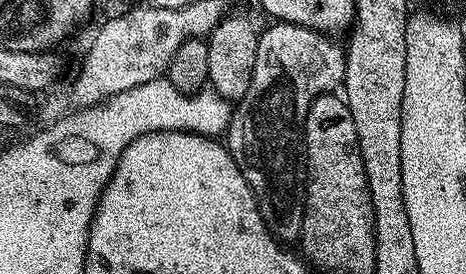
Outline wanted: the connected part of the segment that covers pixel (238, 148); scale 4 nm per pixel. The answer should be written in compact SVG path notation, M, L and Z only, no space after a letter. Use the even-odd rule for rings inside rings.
M284 22L270 23L270 28L260 33L257 38L257 49L255 50L255 68L251 75L251 84L247 89L246 96L236 101L235 107L232 109L229 126L227 129L227 147L229 153L233 156L233 161L239 166L239 170L243 174L243 178L247 178L247 186L251 186L251 190L255 194L255 202L259 206L259 214L263 214L263 222L267 226L267 230L275 237L276 240L282 242L296 241L301 235L301 227L303 226L303 214L305 213L305 186L303 183L303 129L305 119L307 118L307 110L311 106L311 102L315 102L315 98L332 93L334 90L340 89L345 83L345 48L337 45L332 35L324 32L316 32L313 28L304 28L298 24L287 24Z

